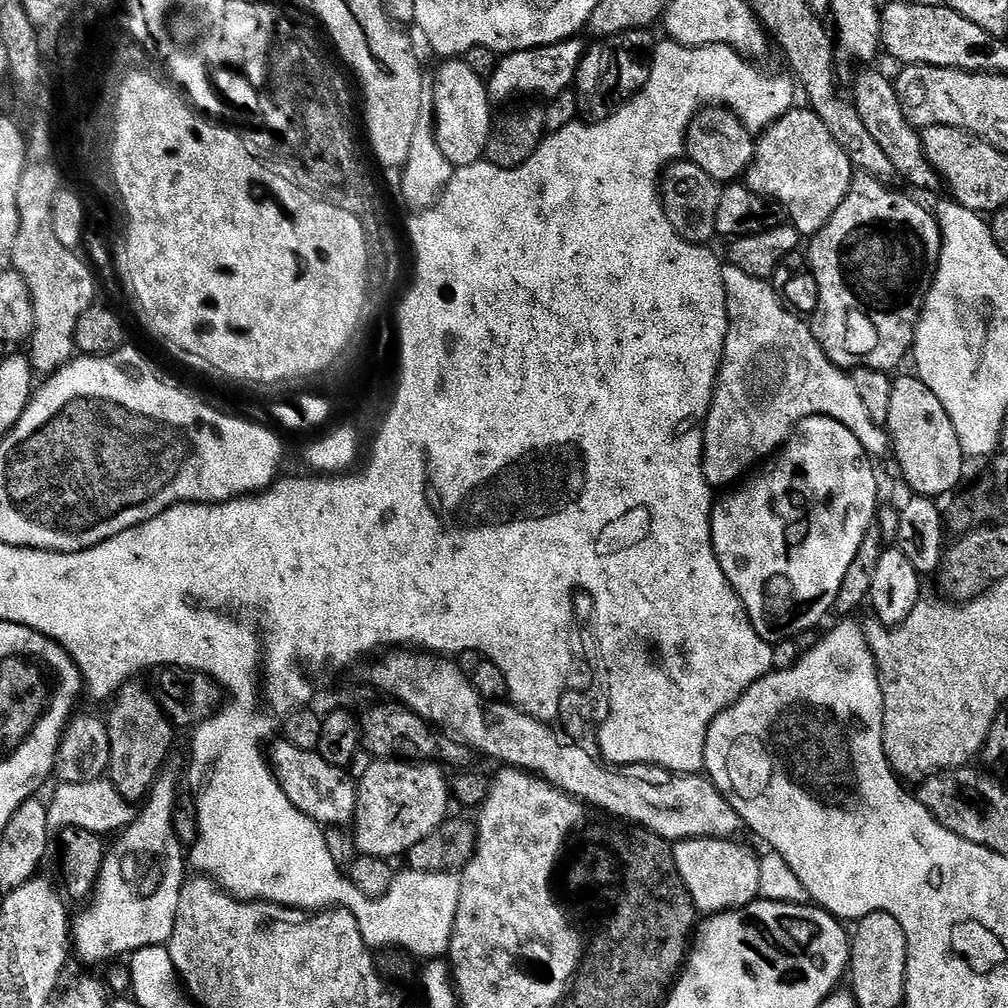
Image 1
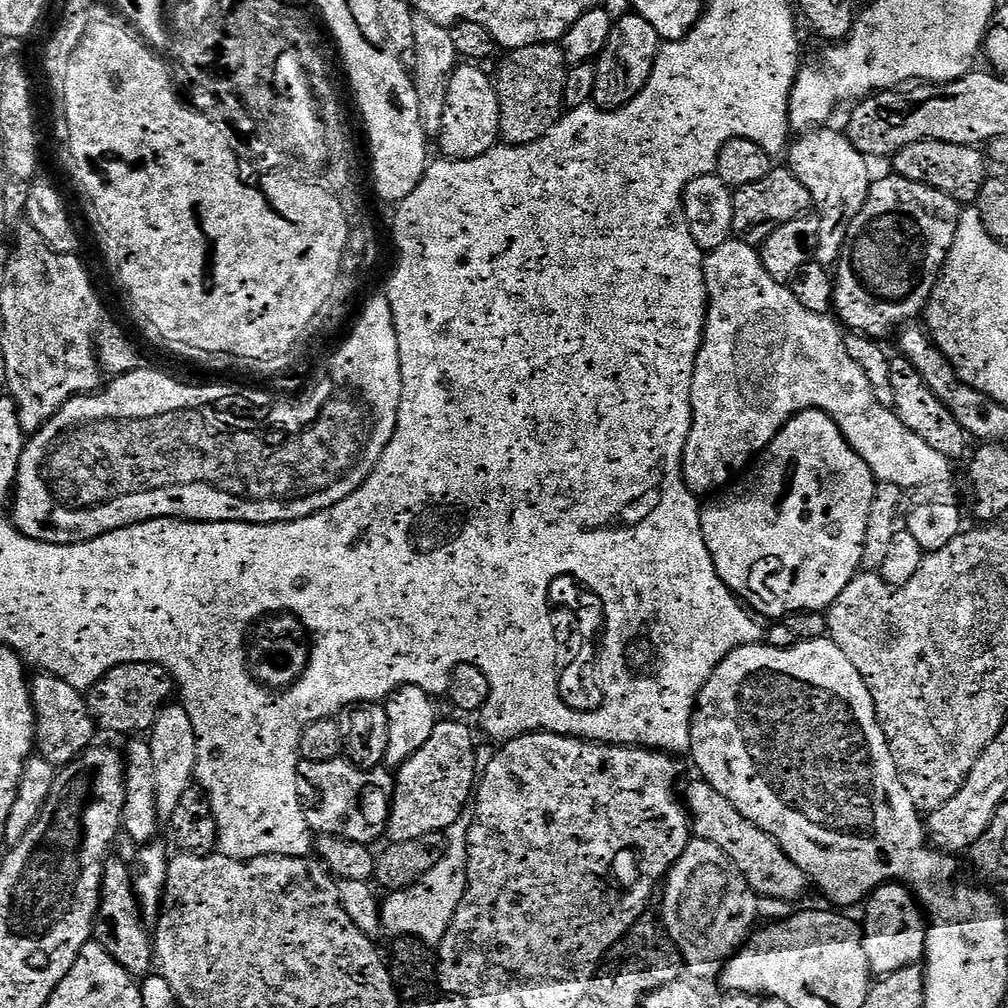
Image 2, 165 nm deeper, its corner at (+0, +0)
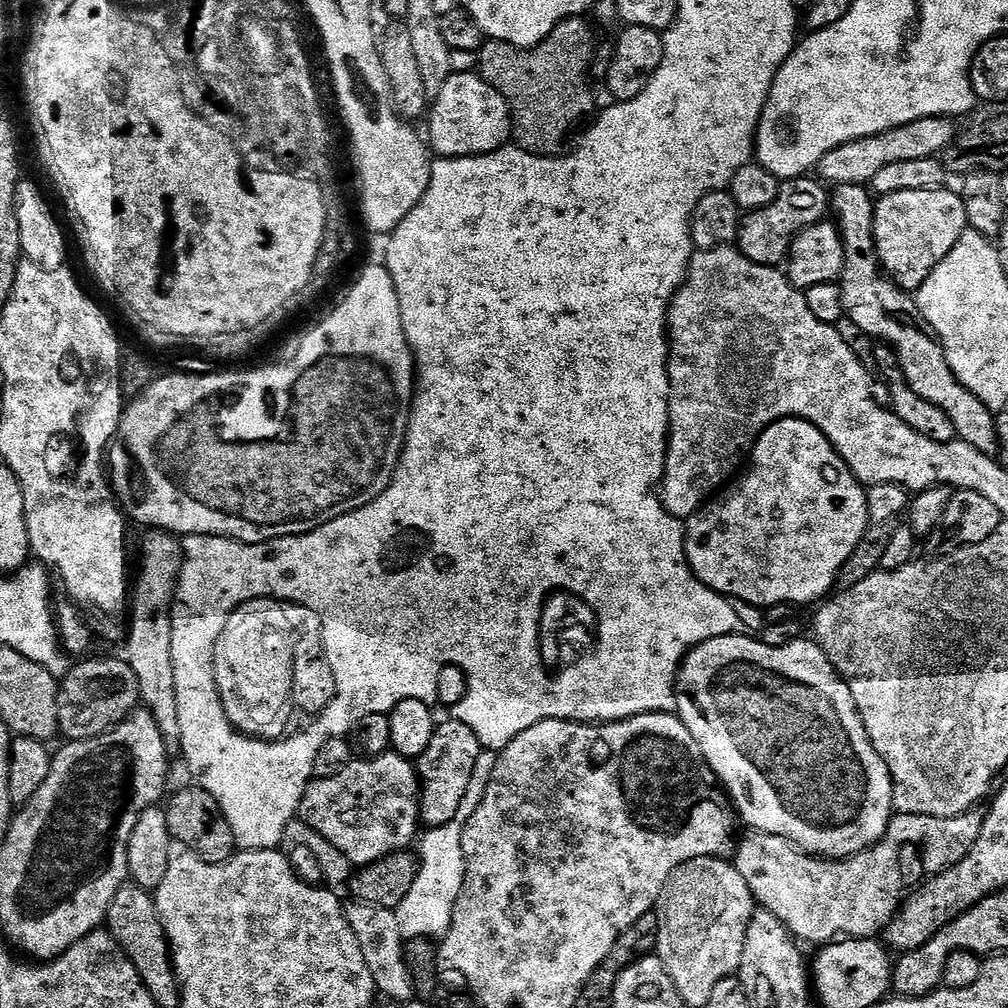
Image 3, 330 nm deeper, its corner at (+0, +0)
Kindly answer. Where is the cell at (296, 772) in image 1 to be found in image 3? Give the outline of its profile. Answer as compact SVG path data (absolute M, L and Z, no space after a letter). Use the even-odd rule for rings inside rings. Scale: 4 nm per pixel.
M389 750L381 756L356 758L338 774L330 778L316 778L304 791L298 809L299 819L312 827L326 842L338 846L342 854L346 854L353 866L363 866L378 862L378 858L386 858L391 852L402 852L408 844L417 839L416 827L421 827L420 819L420 778L418 768L411 759L400 756Z

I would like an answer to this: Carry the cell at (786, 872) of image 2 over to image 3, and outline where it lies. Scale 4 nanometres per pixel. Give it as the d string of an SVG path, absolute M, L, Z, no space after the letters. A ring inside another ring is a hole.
M980 810L963 812L954 818L901 816L896 814L893 815L892 821L888 823L886 834L878 841L878 843L873 844L871 848L867 848L861 852L853 852L843 858L821 858L819 856L813 856L797 848L795 844L791 844L786 838L752 830L747 833L749 836L746 837L744 841L741 839L739 843L737 843L734 853L734 863L738 870L738 874L742 874L742 878L746 878L746 886L750 886L750 894L752 895L753 901L755 901L759 907L761 904L761 906L764 907L761 909L763 909L767 915L778 917L778 919L788 927L789 932L796 937L797 941L805 942L804 940L809 940L810 943L816 944L815 946L823 946L831 944L841 938L872 938L895 918L896 911L898 911L906 896L906 891L904 892L904 880L909 880L909 882L912 883L912 886L919 886L923 884L928 877L936 876L940 872L944 872L948 868L955 866L962 858L966 858L966 854L974 846L974 842L978 842L978 834L982 834L984 817L985 813L983 811L980 812Z

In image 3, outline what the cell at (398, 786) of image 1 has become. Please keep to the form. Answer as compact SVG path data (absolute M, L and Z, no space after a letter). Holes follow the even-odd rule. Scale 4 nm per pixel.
M448 718L445 724L435 725L430 744L418 759L420 778L420 819L428 828L446 826L458 814L462 798L470 786L470 778L478 770L482 749L474 730L454 718Z

